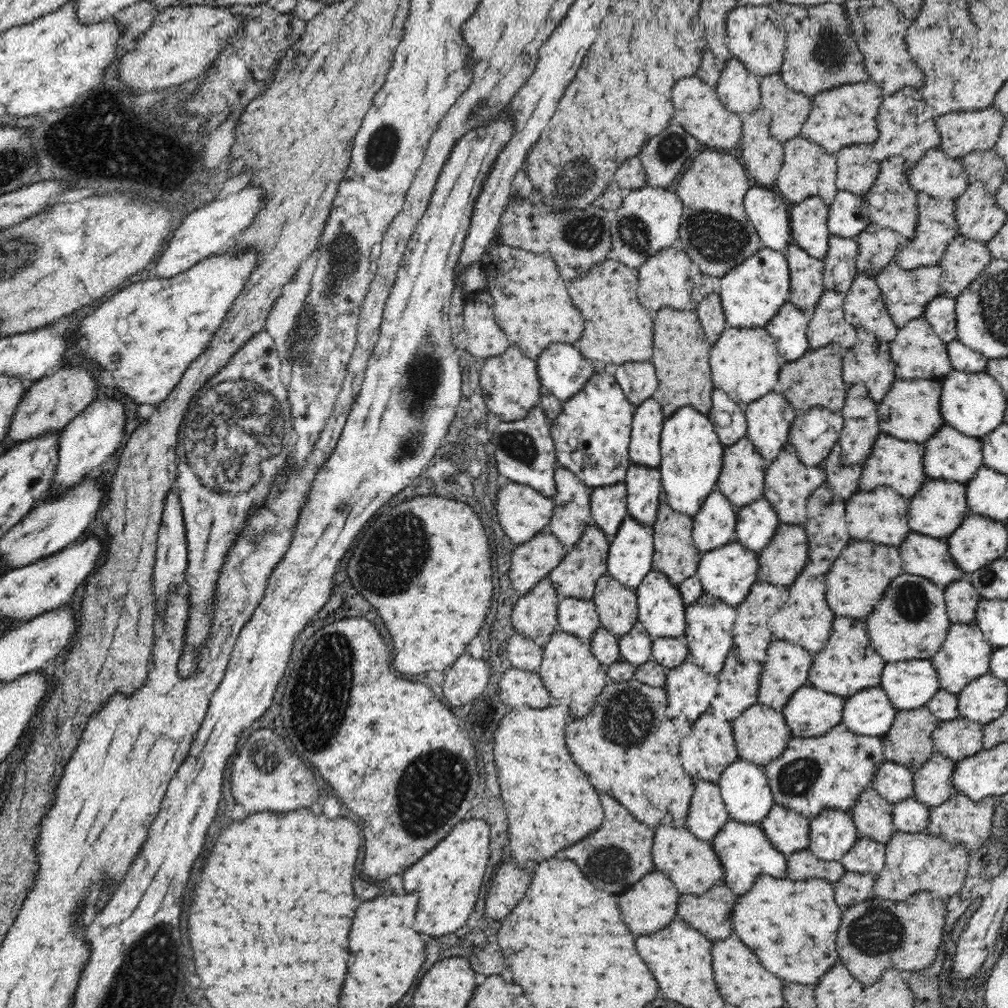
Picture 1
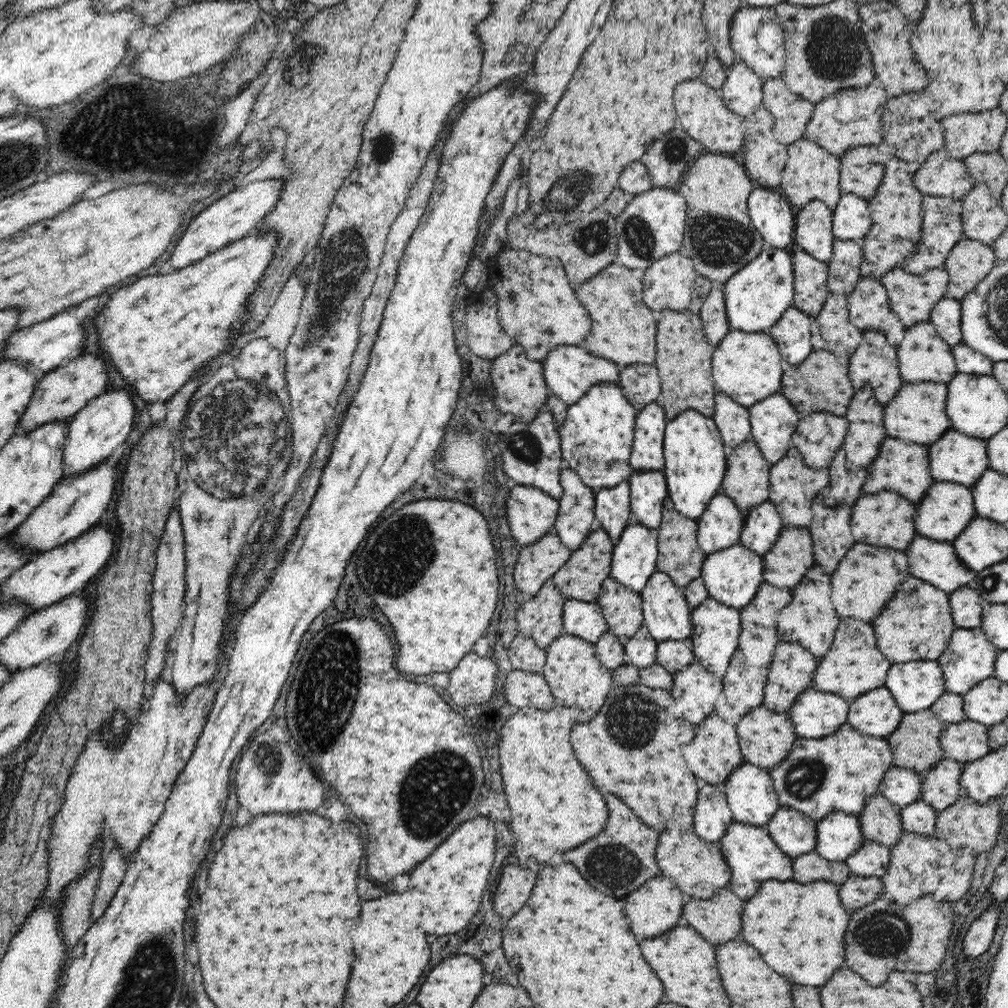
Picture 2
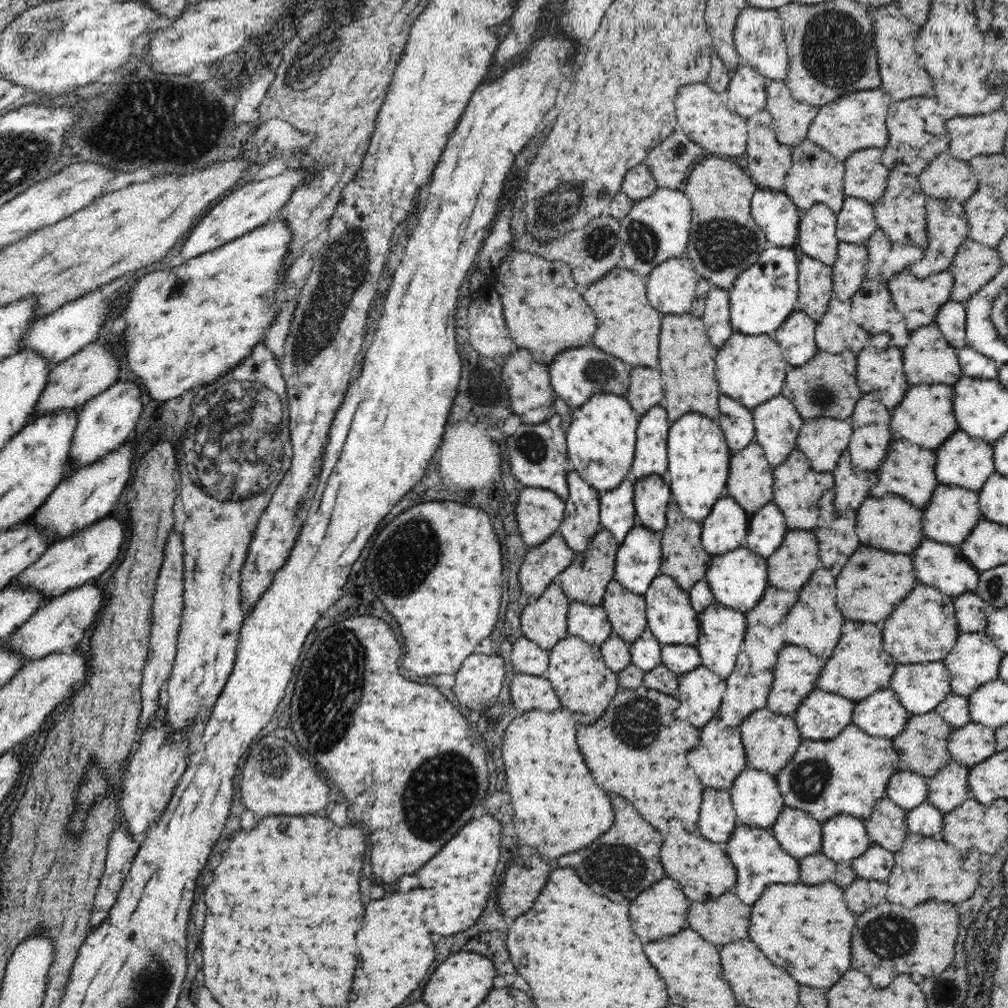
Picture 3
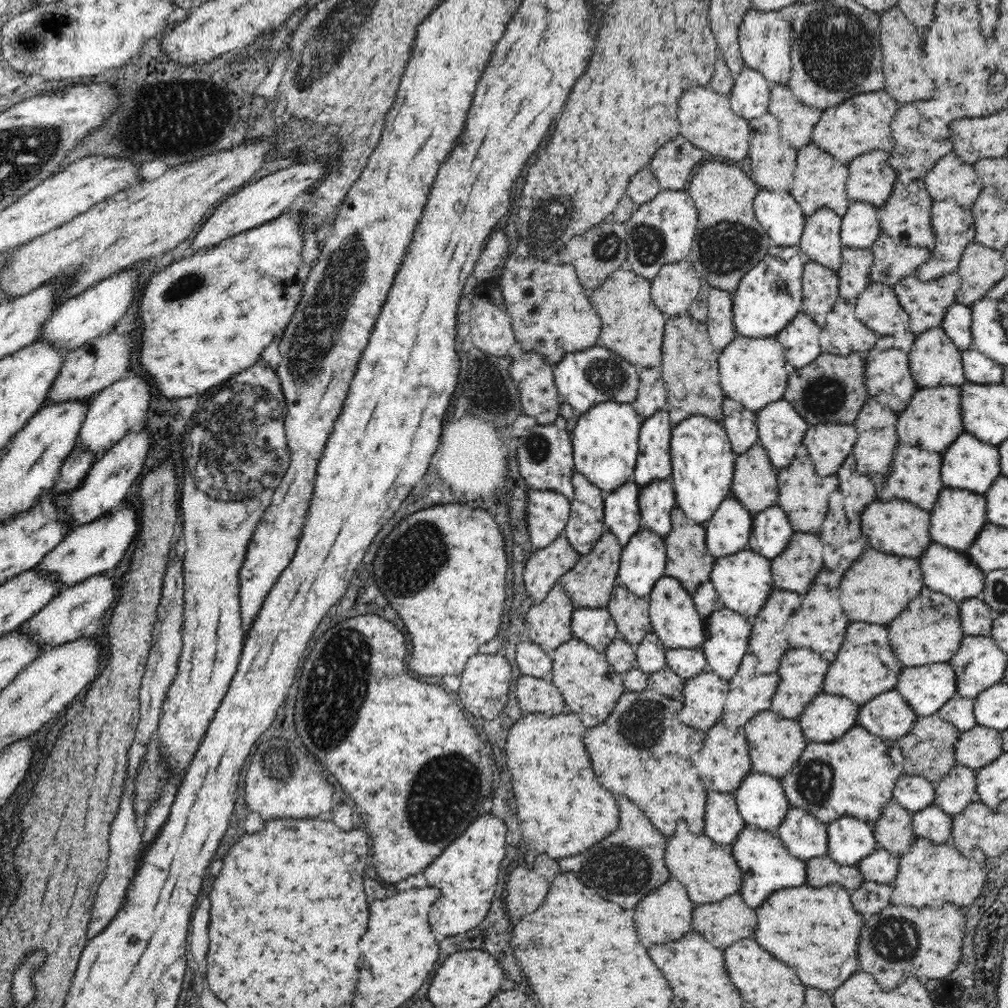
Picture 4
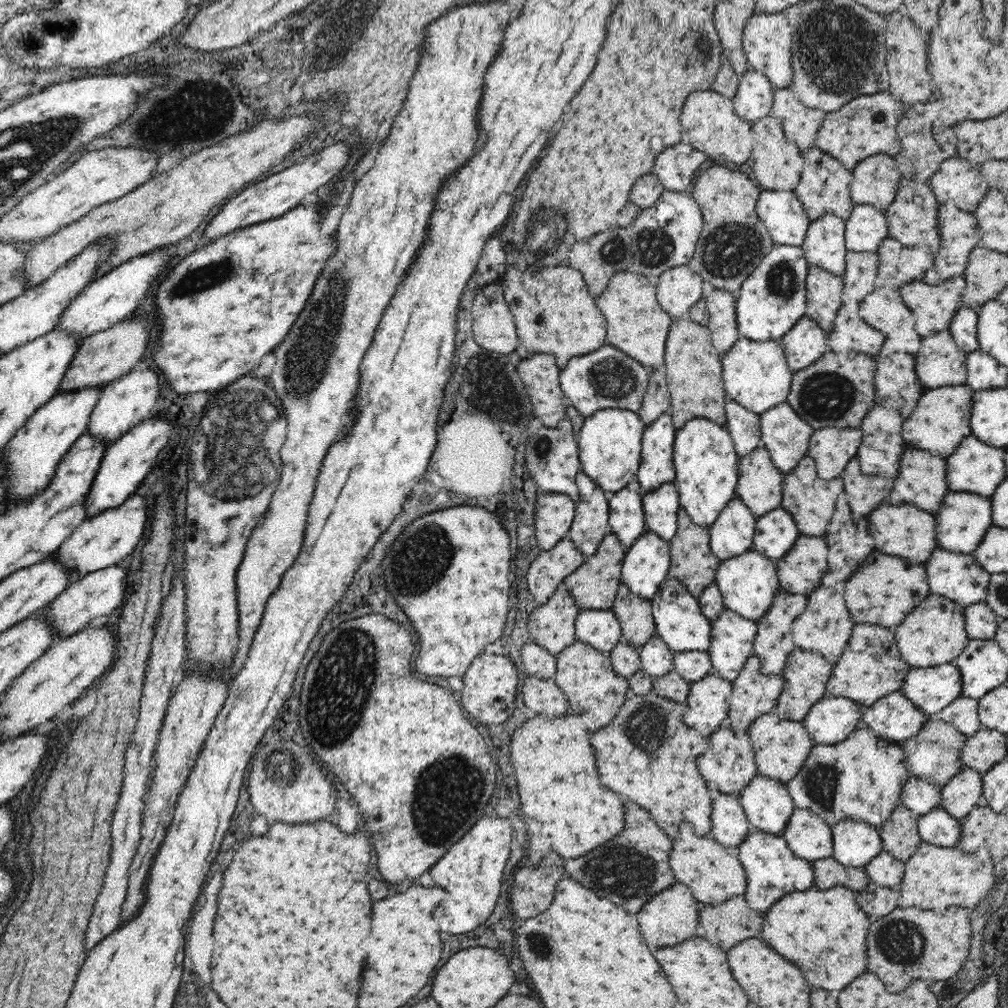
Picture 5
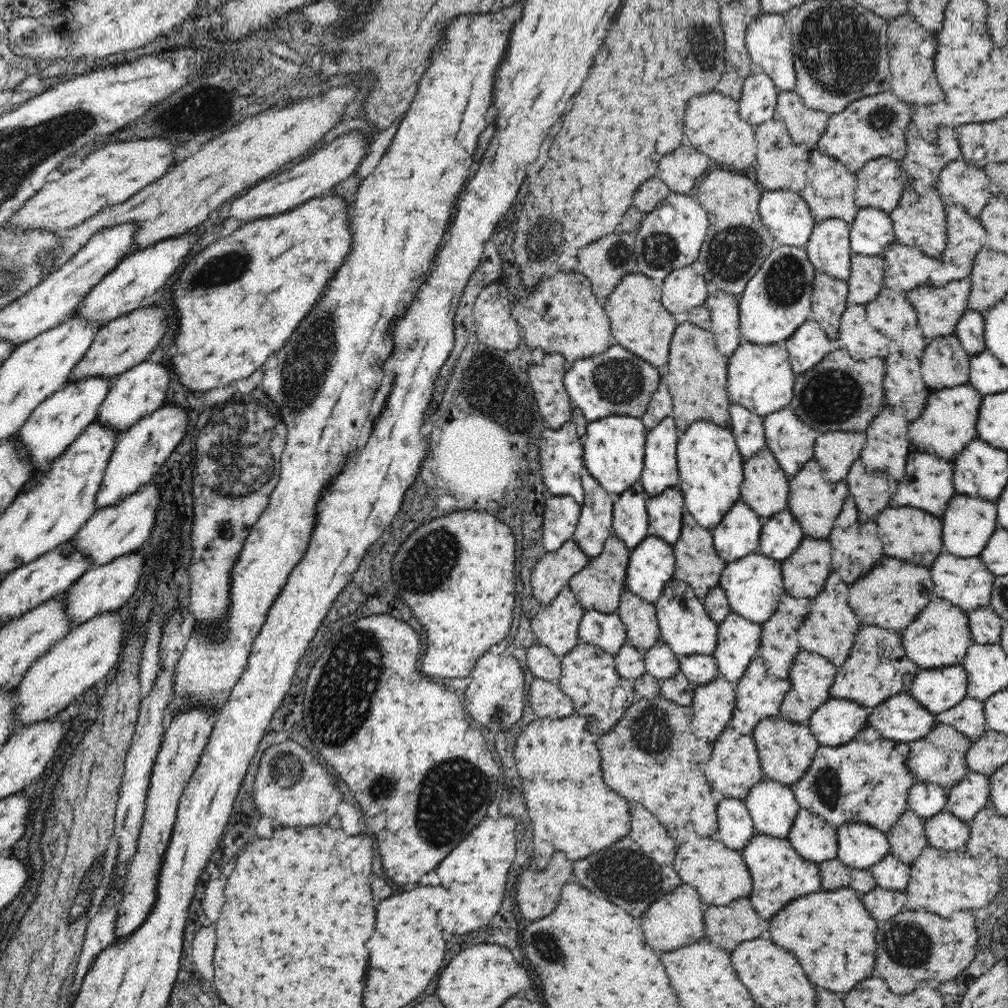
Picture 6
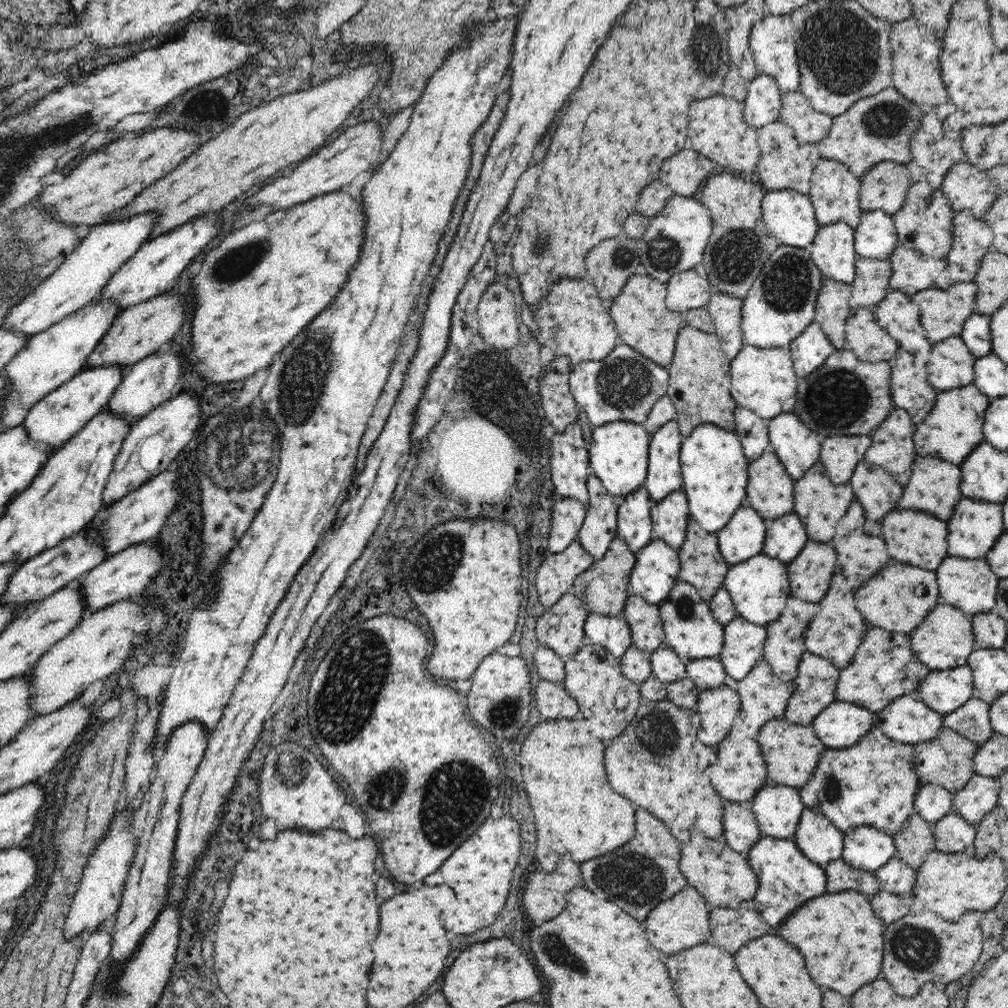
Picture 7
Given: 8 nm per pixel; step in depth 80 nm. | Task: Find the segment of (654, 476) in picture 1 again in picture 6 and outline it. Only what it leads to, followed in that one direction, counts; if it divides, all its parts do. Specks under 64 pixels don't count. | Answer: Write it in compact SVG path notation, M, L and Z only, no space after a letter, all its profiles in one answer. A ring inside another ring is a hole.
M677 486L666 488L660 496L649 497L648 536L661 538L671 545L676 544L681 535L685 512L684 497Z

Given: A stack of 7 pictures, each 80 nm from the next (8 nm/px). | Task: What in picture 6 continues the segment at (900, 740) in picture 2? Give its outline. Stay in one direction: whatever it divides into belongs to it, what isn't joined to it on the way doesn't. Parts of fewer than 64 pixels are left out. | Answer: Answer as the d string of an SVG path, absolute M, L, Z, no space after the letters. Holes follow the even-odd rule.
M937 723L924 737L909 743L907 766L918 782L931 782L941 787L952 788L972 770L968 767L967 752L973 741L958 732L953 726Z

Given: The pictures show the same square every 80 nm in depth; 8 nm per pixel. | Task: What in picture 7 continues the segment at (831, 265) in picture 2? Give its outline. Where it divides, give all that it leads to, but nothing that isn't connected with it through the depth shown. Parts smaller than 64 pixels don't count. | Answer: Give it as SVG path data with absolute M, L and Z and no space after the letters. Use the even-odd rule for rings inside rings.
M858 257L856 264L855 280L850 285L852 305L872 309L891 291L890 277L893 271L891 262Z

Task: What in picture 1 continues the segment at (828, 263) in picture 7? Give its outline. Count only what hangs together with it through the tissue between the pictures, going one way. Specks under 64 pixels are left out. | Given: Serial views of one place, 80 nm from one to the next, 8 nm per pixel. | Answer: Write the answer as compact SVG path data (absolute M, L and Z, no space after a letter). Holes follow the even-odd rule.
M818 196L805 198L790 207L791 238L793 244L804 249L810 256L823 260L828 254L830 231L828 228L829 206Z

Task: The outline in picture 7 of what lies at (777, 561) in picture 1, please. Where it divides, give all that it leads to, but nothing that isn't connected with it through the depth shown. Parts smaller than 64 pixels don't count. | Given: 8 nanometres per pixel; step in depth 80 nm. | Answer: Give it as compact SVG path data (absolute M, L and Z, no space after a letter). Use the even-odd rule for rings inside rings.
M808 540L799 555L787 564L792 596L809 603L819 603L830 588L832 577L835 575L836 563L837 551L834 547L829 543Z

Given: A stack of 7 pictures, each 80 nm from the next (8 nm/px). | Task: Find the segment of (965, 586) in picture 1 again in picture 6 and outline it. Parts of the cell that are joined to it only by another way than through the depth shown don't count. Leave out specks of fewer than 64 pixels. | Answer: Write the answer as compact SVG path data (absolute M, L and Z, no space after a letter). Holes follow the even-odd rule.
M991 605L966 612L974 644L1002 644L1002 632L1006 624Z

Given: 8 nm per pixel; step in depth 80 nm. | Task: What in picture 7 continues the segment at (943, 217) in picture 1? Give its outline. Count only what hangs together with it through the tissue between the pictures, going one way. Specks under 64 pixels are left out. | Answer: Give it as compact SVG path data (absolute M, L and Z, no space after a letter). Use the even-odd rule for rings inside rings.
M956 212L953 223L952 248L946 258L948 265L940 278L934 280L935 288L940 290L948 290L948 288L952 288L956 284L964 284L964 282L974 283L982 257L991 252L995 237L988 223L982 219L974 219L972 213Z

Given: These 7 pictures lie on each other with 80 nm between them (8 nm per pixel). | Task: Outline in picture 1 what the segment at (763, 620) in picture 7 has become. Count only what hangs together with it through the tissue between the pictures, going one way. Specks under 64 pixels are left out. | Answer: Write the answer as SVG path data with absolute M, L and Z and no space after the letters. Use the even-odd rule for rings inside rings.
M730 542L723 547L702 553L696 571L706 594L720 599L726 604L737 607L747 599L752 585L758 582L758 553L738 542Z

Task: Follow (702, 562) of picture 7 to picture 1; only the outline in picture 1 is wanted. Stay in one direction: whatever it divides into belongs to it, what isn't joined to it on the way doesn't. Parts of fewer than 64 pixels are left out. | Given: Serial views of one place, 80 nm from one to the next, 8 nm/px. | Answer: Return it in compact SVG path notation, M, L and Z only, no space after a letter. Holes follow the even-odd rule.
M665 492L660 494L658 514L653 524L654 554L652 568L663 572L672 584L679 585L696 574L702 552L693 541L693 517L676 512L668 502Z

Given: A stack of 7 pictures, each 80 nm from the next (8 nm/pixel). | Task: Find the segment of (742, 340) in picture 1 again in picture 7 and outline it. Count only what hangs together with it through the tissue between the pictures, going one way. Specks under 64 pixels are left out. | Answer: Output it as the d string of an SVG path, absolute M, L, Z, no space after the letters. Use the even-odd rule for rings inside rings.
M745 344L731 360L731 395L740 408L748 408L758 416L770 420L780 413L792 413L797 401L798 377L793 367L791 350L758 348Z

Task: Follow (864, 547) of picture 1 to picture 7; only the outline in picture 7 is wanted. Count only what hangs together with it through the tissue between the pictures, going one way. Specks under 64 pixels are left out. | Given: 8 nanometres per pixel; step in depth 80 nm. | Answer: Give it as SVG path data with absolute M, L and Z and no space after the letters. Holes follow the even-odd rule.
M892 560L878 576L870 579L860 596L862 600L858 608L862 608L862 616L870 627L874 624L880 629L906 635L911 635L928 613L941 602L935 571L922 570L922 567L896 560Z

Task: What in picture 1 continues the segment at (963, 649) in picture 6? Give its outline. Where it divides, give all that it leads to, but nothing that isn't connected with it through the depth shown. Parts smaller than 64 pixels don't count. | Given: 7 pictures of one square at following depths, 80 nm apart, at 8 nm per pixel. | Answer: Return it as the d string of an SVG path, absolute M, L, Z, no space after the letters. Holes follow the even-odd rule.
M906 572L890 583L880 602L864 621L868 625L872 647L886 663L931 661L932 656L936 656L940 647L944 646L948 629L953 624L946 610L945 589L924 576Z

